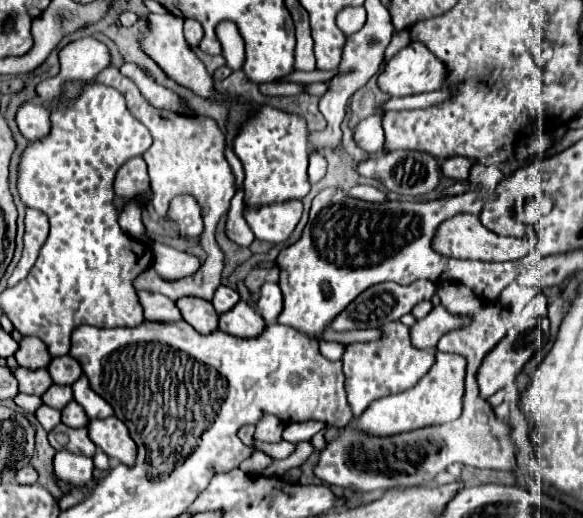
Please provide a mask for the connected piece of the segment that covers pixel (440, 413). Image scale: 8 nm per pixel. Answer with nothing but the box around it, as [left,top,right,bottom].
[357,350,467,436]

